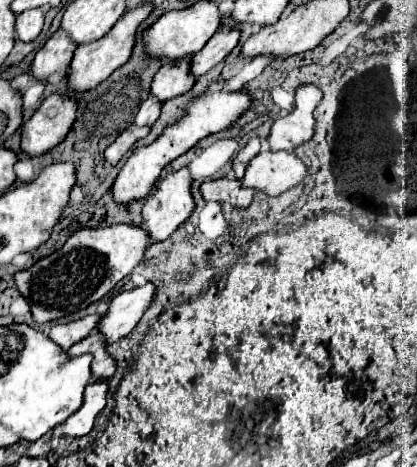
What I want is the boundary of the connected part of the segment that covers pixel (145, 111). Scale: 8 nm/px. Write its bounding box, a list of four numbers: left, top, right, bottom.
[134,96,160,126]

